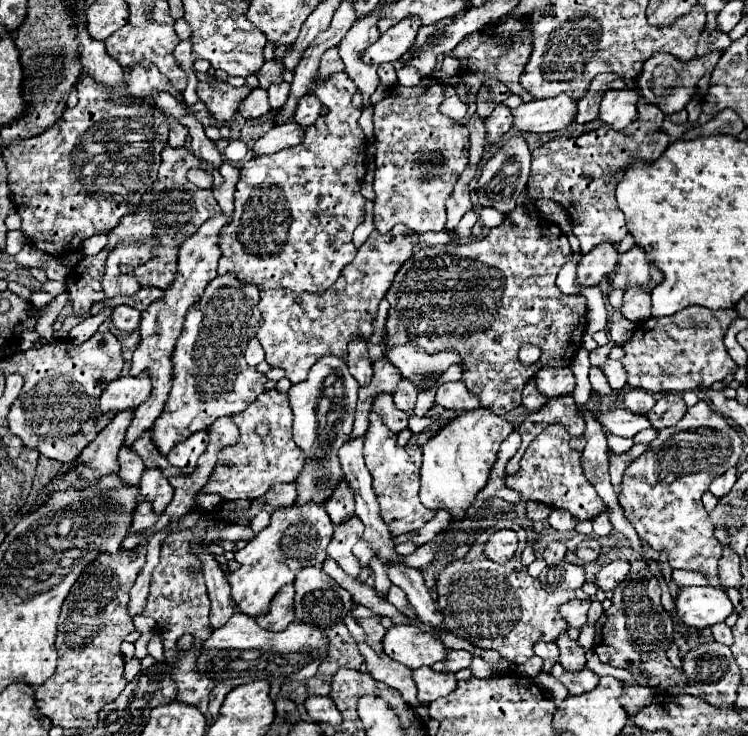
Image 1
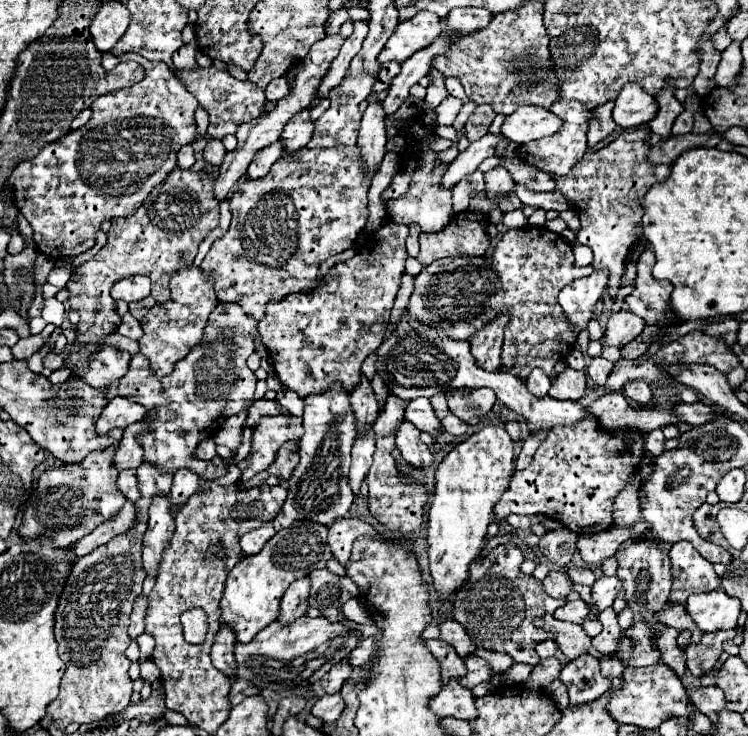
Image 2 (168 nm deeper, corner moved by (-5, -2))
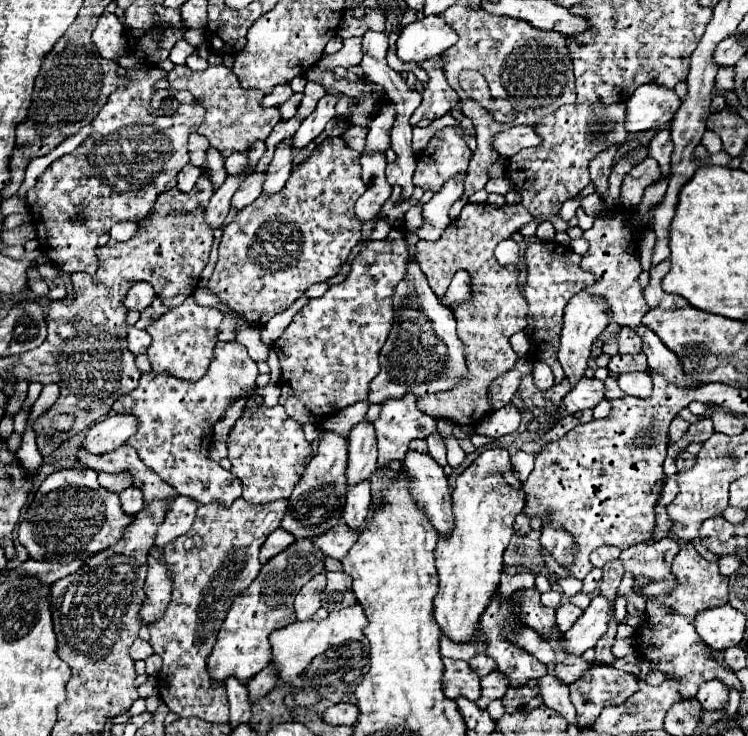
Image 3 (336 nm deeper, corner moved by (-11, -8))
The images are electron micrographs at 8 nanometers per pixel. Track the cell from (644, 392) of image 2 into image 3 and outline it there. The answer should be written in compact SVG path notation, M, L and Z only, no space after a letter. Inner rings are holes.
M623 373L617 377L619 389L633 397L651 397L651 375L649 373Z

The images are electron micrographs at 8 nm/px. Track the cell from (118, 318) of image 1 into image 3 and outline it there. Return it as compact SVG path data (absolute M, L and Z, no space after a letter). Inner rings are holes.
M129 327L129 349L133 355L141 355L149 349L151 335L147 331L139 331L137 327Z

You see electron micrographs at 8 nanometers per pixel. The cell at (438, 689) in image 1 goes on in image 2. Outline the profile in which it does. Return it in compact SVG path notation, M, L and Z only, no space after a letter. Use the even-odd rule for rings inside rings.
M451 679L447 685L441 687L435 699L429 701L429 709L437 717L457 717L457 719L475 719L477 717L477 709L473 705L471 691L461 687L457 679Z

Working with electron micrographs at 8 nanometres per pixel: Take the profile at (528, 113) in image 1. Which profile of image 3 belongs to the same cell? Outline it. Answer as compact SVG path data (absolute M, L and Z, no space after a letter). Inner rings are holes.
M527 125L509 127L507 131L497 133L495 141L493 141L493 149L501 157L507 157L507 159L517 155L521 149L535 147L535 145L539 145L539 135L535 133L533 127L527 127Z

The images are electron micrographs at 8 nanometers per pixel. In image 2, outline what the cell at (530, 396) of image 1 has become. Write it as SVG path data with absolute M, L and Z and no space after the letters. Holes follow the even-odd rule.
M533 369L529 373L529 377L525 379L525 385L529 387L529 393L535 397L545 397L549 387L551 387L551 379L541 371L541 369Z

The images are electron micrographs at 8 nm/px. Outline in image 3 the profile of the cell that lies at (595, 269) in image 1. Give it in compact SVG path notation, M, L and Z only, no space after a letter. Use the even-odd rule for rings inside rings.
M581 291L575 297L571 297L571 301L567 303L565 323L563 323L563 331L561 331L561 343L559 343L559 363L565 371L565 377L569 379L571 387L575 383L579 383L579 379L583 379L587 361L591 355L591 345L607 329L607 325L609 325L609 315L607 315L607 307L605 307L603 299L597 301L597 297L593 297L591 293Z

